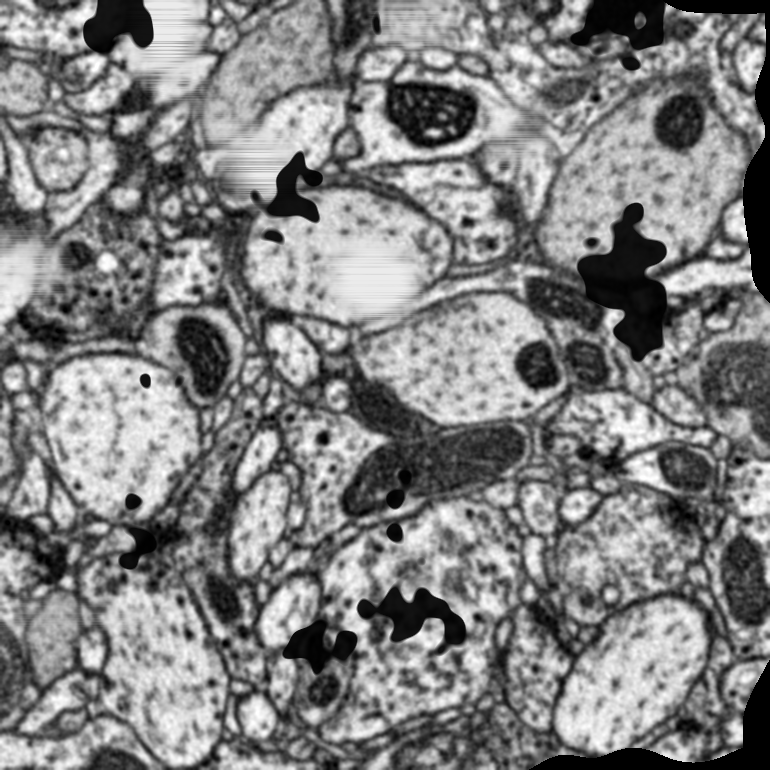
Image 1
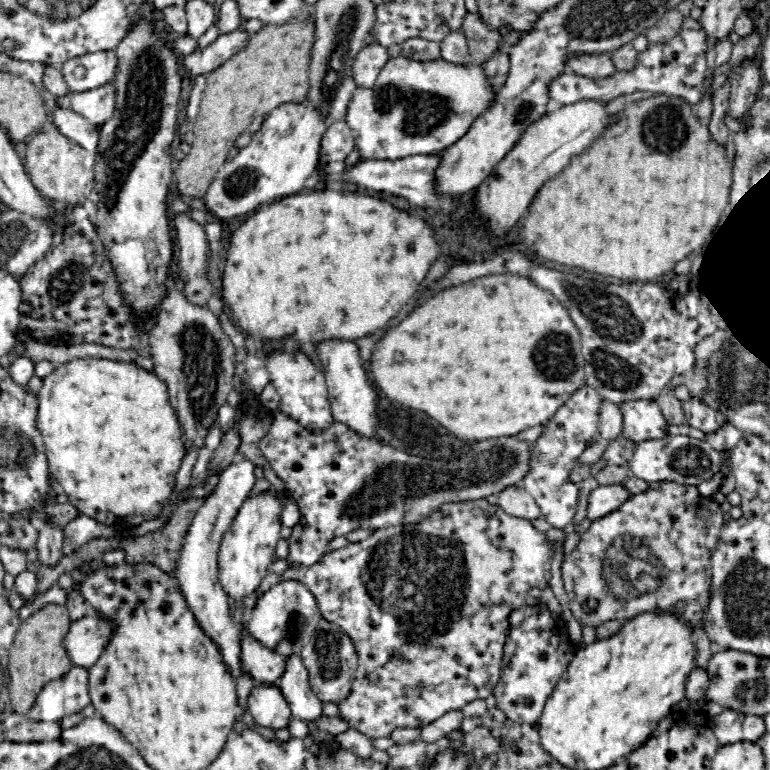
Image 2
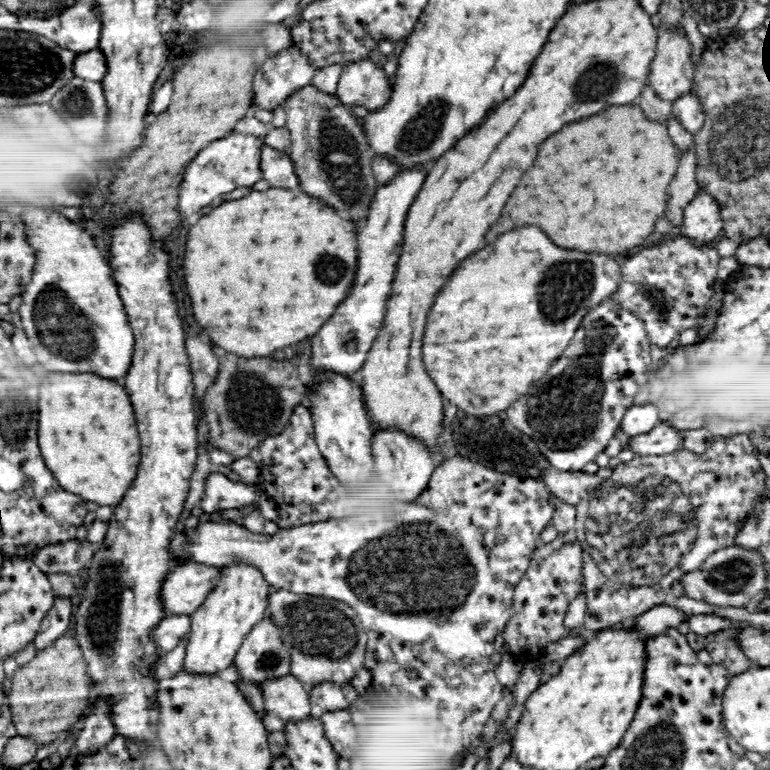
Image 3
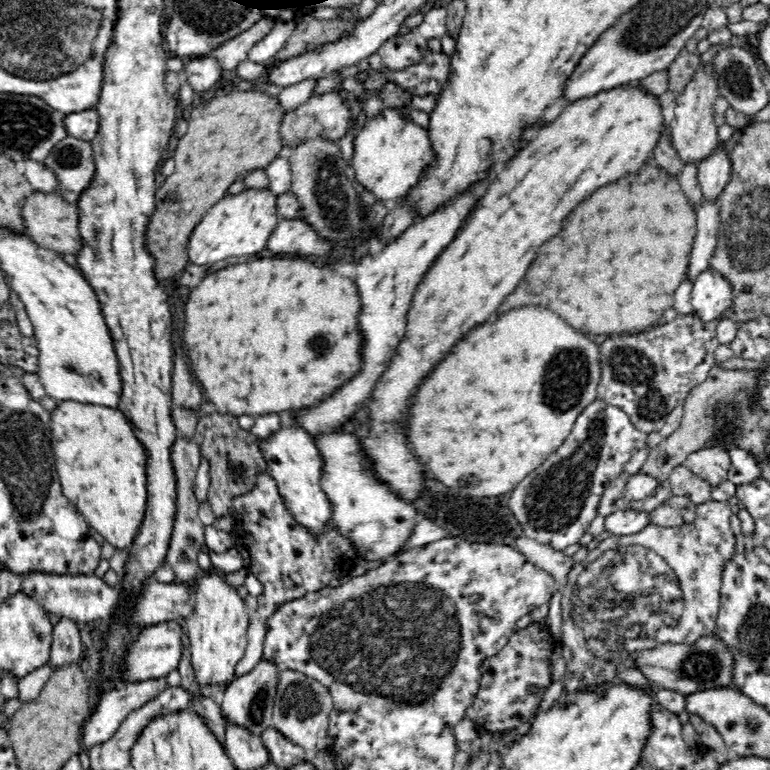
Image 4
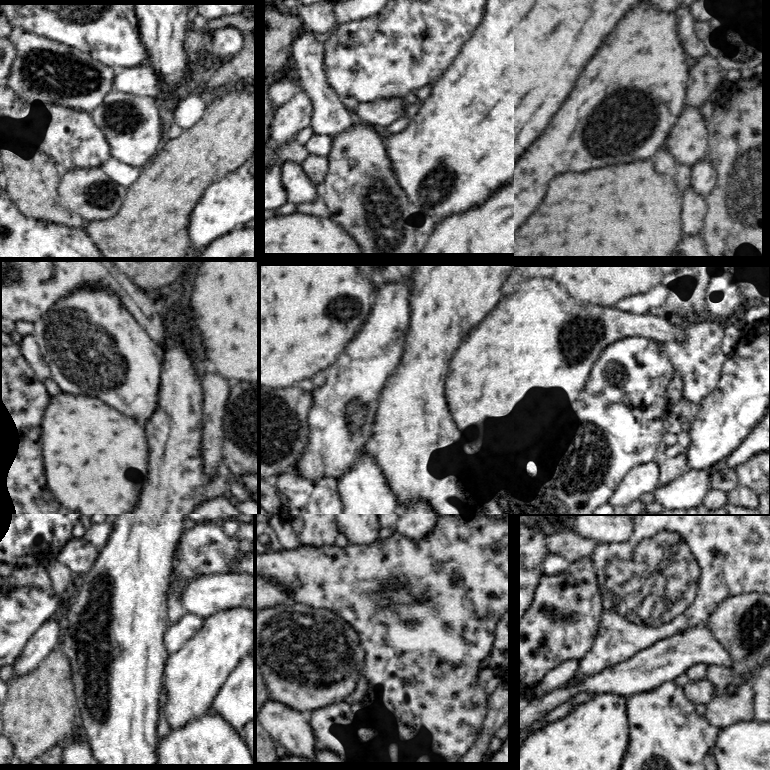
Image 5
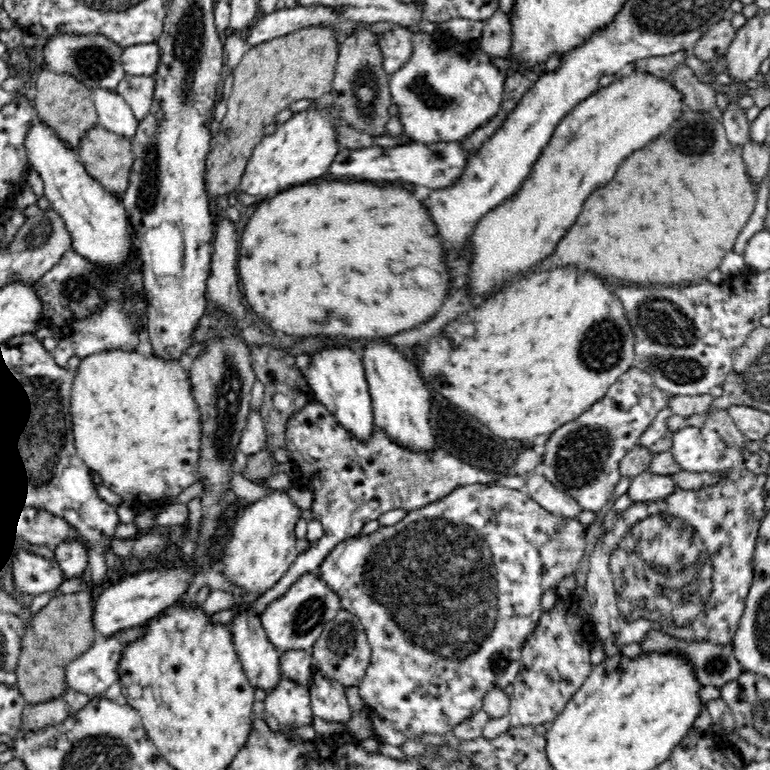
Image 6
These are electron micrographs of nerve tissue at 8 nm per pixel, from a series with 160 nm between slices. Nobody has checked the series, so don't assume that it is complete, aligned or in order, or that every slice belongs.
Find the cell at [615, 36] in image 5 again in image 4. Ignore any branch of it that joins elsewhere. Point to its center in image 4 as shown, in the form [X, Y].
[592, 143]

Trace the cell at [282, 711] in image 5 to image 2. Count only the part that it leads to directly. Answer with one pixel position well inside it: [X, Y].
[197, 569]

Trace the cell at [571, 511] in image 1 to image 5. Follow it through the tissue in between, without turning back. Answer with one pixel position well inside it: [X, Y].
[688, 491]

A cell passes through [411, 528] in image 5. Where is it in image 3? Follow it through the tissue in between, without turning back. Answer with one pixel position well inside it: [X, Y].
[404, 463]

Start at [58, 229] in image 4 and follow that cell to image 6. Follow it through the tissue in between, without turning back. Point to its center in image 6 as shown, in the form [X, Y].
[110, 159]

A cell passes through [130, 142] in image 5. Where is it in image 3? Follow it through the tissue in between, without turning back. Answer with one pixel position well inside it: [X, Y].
[81, 104]

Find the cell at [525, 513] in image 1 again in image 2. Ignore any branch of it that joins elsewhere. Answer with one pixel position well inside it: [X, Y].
[575, 427]

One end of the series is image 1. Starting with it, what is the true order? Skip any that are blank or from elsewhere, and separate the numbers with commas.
1, 2, 6, 4, 3, 5

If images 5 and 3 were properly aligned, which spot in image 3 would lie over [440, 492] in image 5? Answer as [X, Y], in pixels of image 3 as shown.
[430, 452]

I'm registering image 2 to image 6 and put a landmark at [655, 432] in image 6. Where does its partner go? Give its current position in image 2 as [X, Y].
[621, 441]

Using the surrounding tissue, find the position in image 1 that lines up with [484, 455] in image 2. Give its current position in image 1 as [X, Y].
[474, 446]

